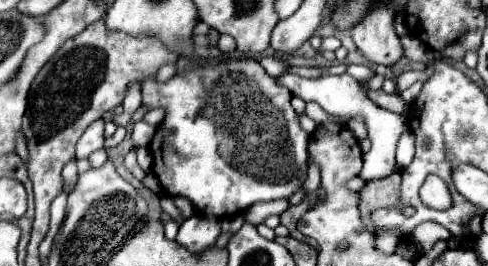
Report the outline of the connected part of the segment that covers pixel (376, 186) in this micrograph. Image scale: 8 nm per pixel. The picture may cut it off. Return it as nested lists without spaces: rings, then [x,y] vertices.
[[[393,173],[385,179],[365,183],[365,187],[359,191],[359,195],[361,195],[361,203],[359,203],[361,205],[361,219],[363,219],[365,227],[369,227],[369,231],[374,234],[377,234],[379,230],[371,223],[371,213],[381,209],[381,207],[397,205],[399,185],[401,185],[401,175]]]

